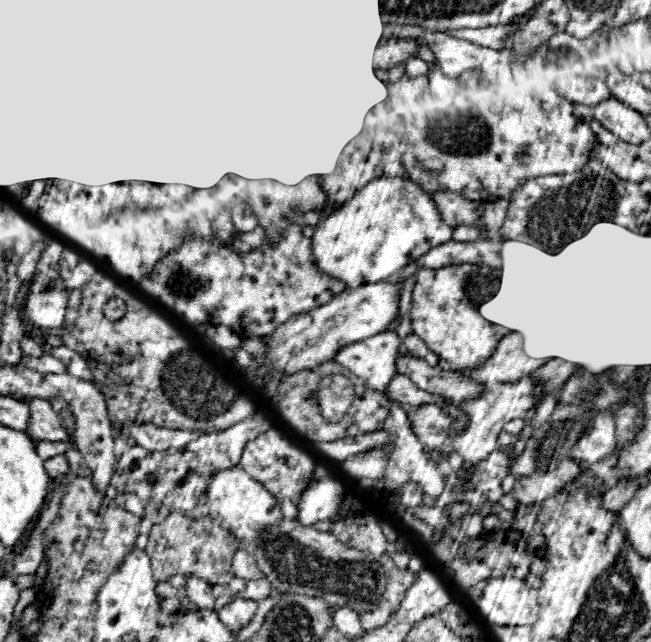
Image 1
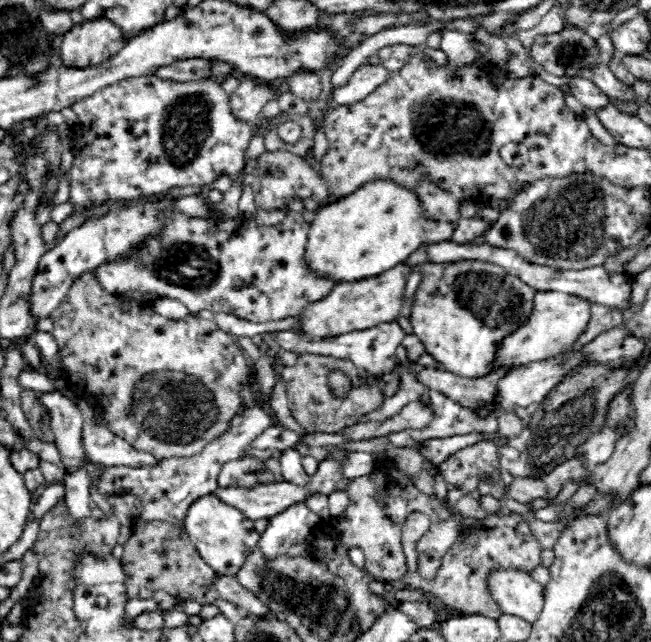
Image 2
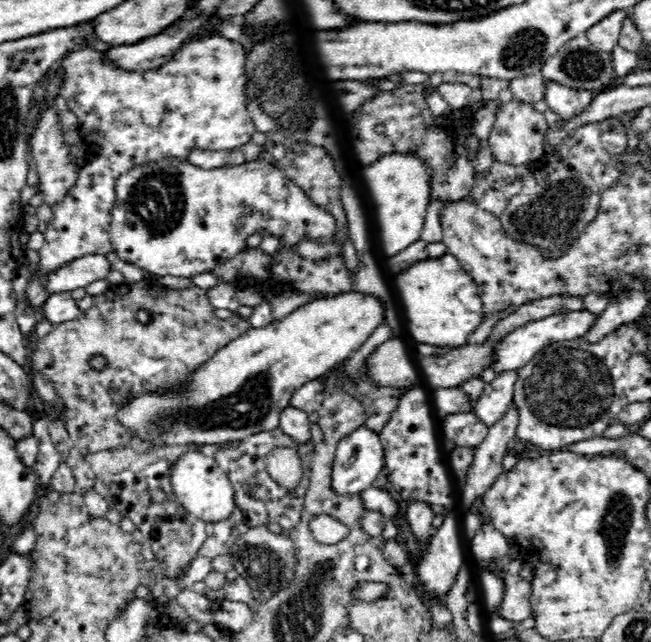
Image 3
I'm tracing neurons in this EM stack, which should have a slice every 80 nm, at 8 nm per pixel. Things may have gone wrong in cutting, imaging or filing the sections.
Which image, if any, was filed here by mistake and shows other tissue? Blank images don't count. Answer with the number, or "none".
none

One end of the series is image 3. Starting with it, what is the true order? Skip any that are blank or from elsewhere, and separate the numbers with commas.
3, 1, 2

